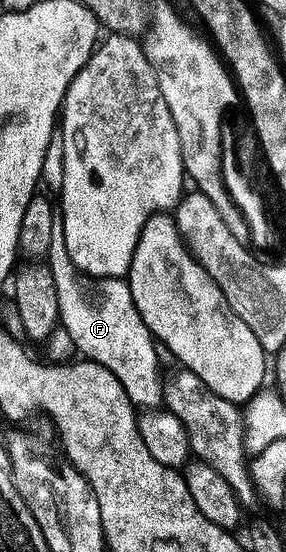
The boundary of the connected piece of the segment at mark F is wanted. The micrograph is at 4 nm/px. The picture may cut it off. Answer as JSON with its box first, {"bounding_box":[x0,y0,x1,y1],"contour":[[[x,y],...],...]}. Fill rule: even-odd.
{"bounding_box":[49,229,166,411],"contour":[[[57,229],[53,233],[52,249],[49,256],[49,266],[53,273],[53,280],[57,285],[60,326],[69,333],[74,343],[76,352],[88,362],[101,364],[119,381],[129,396],[134,406],[141,411],[160,410],[166,399],[164,397],[164,382],[161,377],[159,365],[159,350],[157,341],[144,319],[137,312],[136,301],[133,300],[132,287],[126,278],[122,279],[95,279],[94,283],[89,282],[71,263],[69,251],[65,245],[65,233]],[[93,287],[99,290],[97,295],[93,294]]]}

